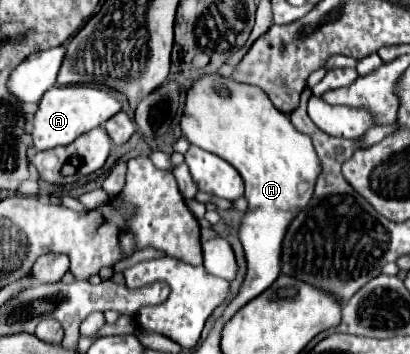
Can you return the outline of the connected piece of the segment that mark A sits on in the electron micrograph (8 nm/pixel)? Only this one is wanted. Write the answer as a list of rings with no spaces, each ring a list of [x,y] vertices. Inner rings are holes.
[[[53,86],[43,94],[39,108],[33,118],[33,148],[35,150],[51,150],[57,146],[67,146],[77,140],[81,134],[103,126],[111,116],[121,110],[121,102],[99,86]]]

